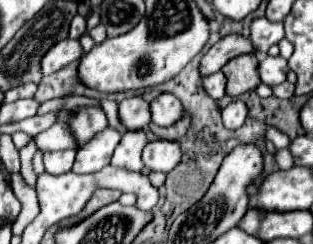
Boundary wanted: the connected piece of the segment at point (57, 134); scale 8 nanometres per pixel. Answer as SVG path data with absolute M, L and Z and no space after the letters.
M63 110L59 114L59 122L55 126L51 126L49 130L41 132L35 136L35 144L40 151L56 151L63 149L77 149L74 138L67 132L67 118L69 118L71 110Z

